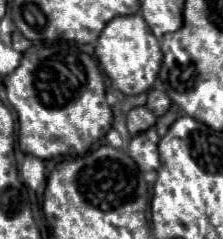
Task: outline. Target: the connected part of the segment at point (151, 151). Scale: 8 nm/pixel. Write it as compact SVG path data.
M145 134L133 136L127 152L129 152L129 156L133 156L133 160L141 168L141 172L149 172L149 170L159 170L161 168L159 154L157 154L157 144L149 142L149 138Z

